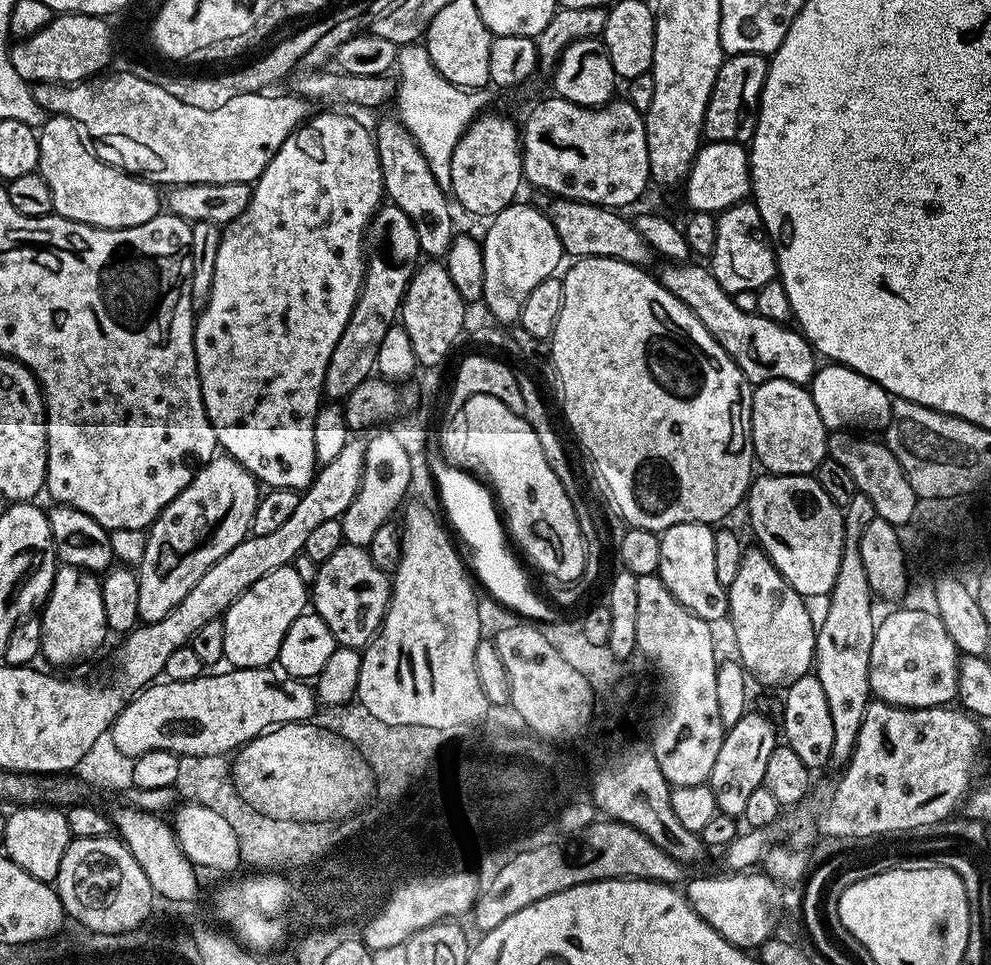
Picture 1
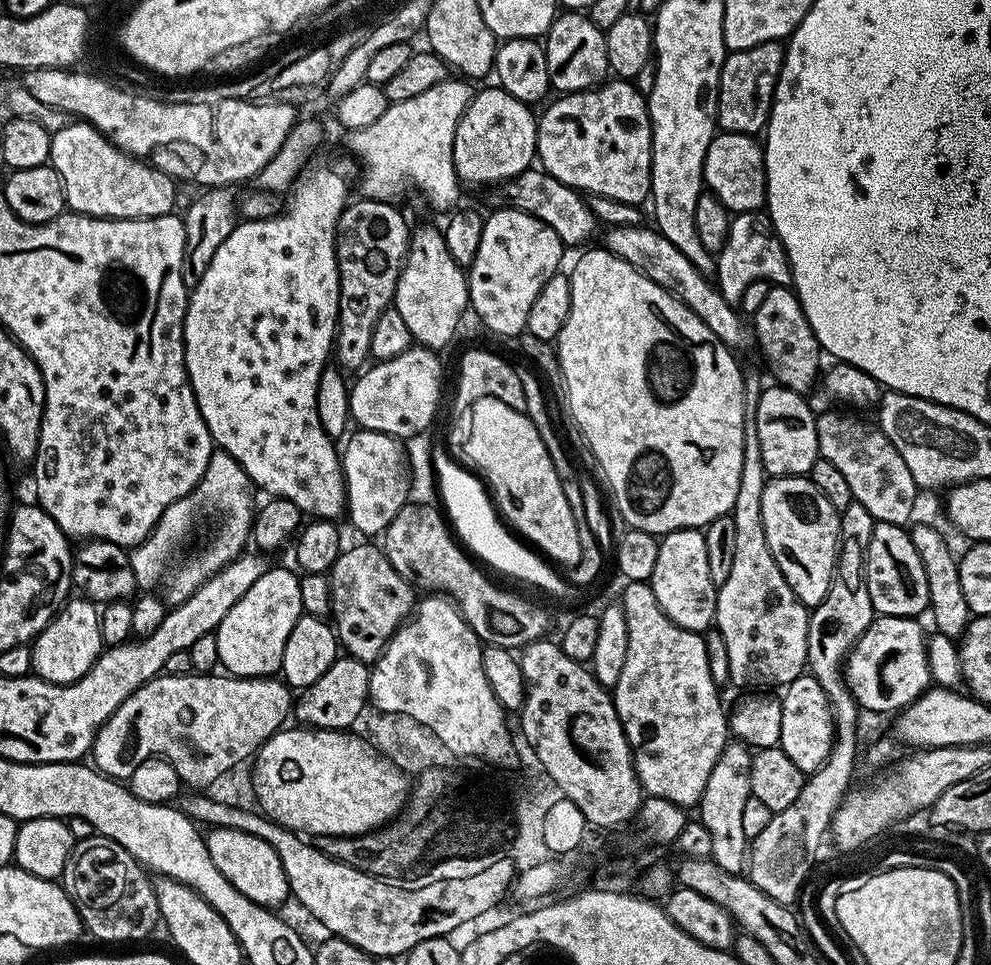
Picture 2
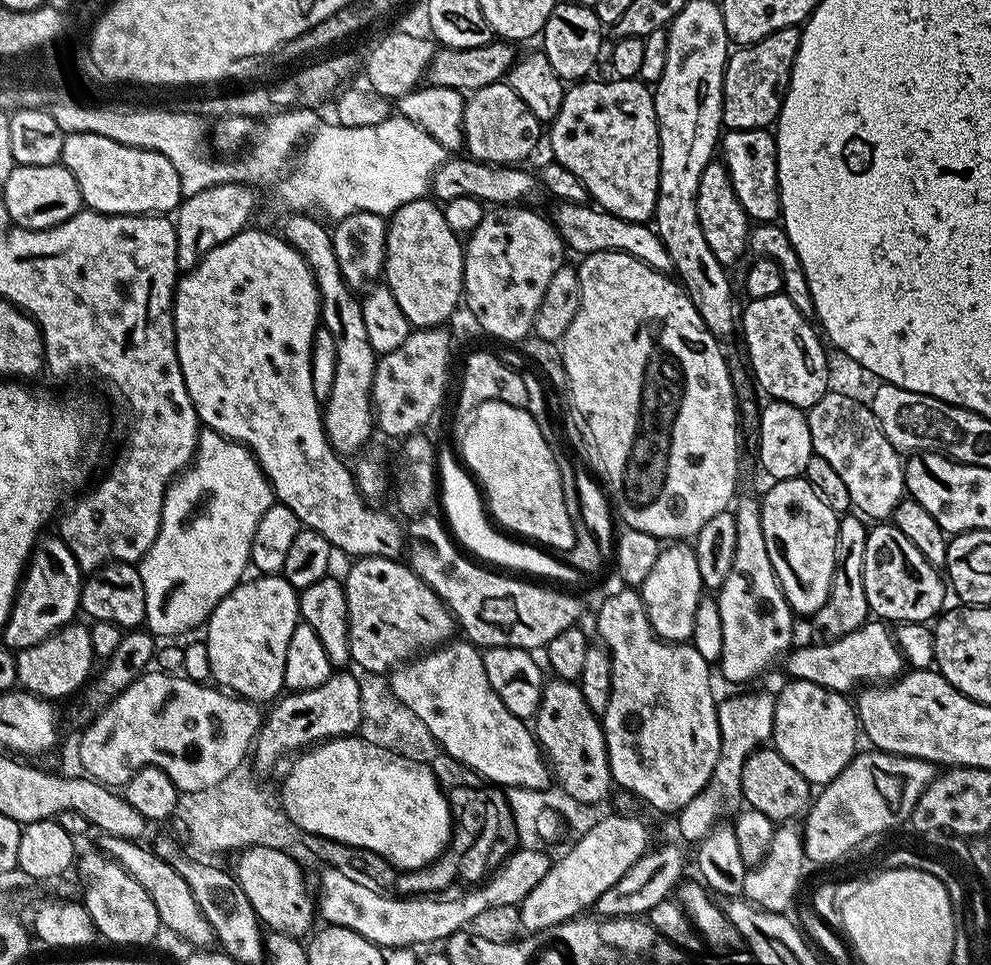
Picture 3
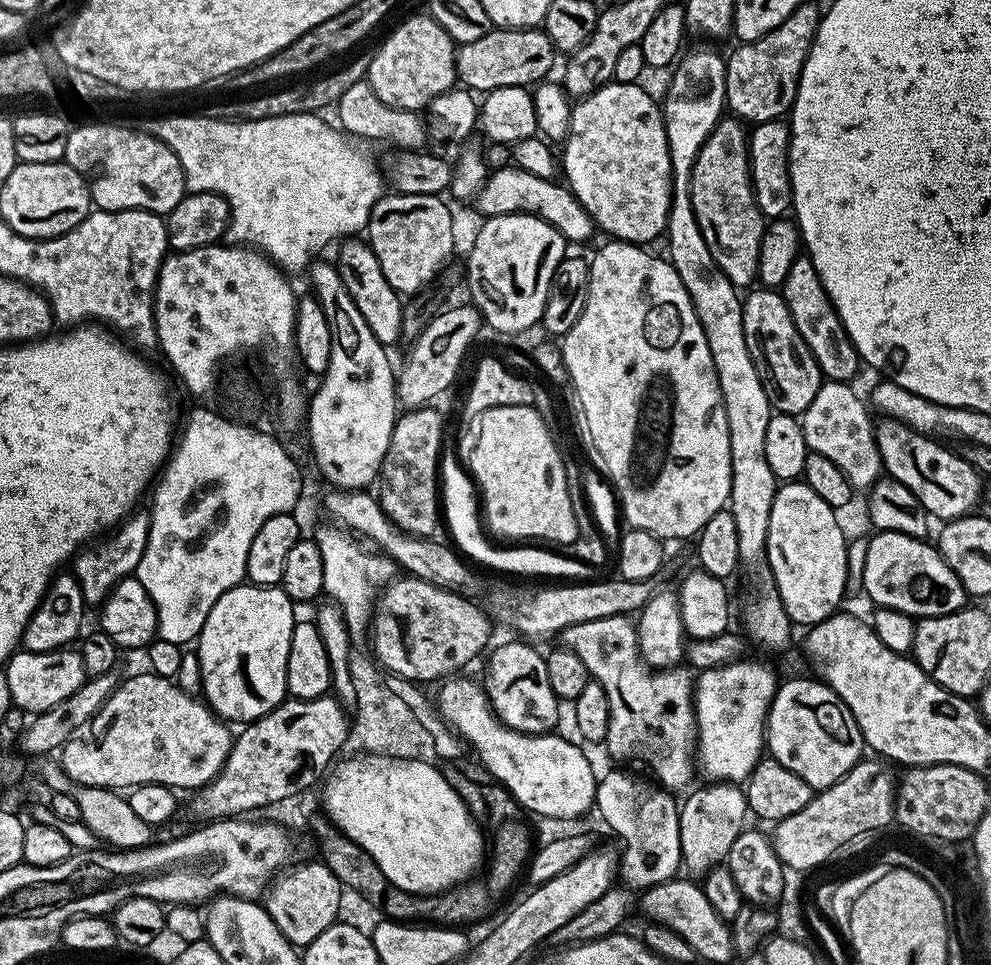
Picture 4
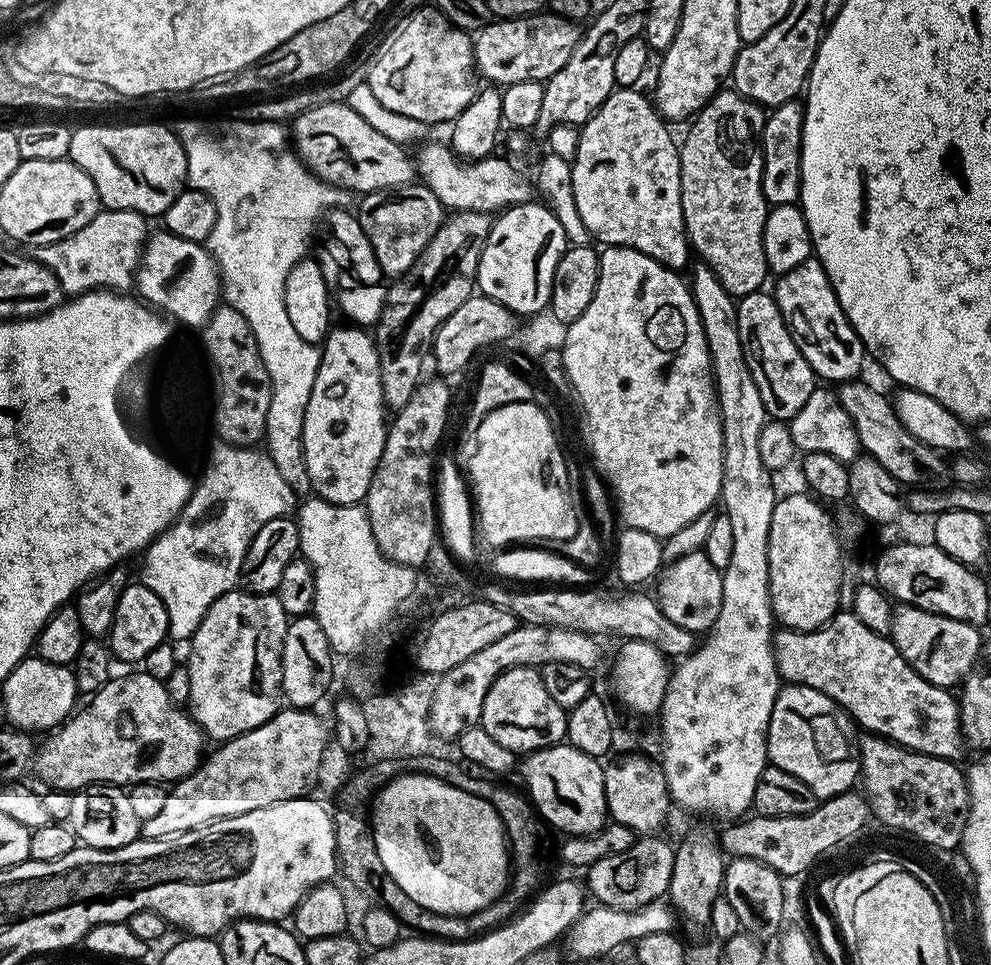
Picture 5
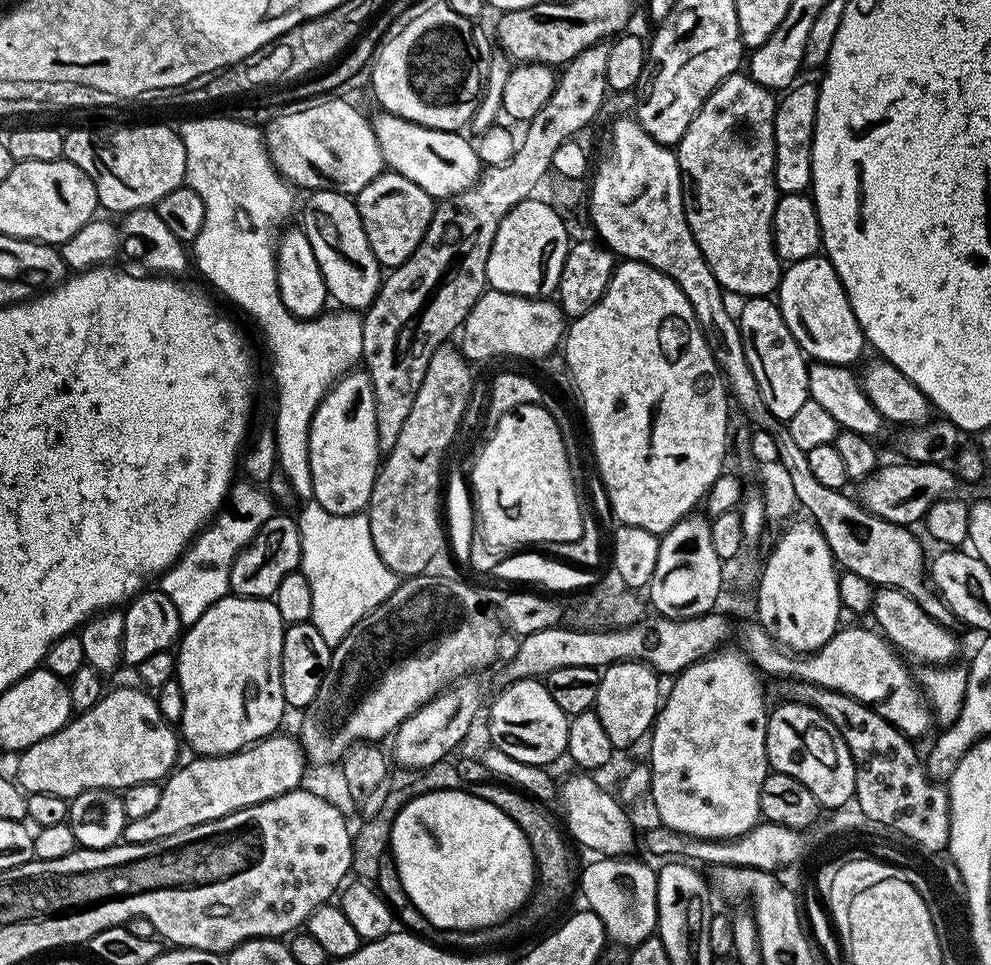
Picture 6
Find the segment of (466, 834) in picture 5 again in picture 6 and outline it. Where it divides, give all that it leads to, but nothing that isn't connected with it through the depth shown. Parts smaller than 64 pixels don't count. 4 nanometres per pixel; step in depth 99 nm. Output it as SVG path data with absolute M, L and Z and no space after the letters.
M441 788L434 792L422 792L408 803L400 807L400 812L392 823L392 839L390 841L390 856L395 861L395 872L400 877L403 895L413 904L430 923L436 928L457 928L461 934L473 932L476 928L490 928L503 923L515 915L529 900L536 885L536 862L532 856L530 842L523 834L523 830L514 823L498 806L476 796L469 790L456 788Z

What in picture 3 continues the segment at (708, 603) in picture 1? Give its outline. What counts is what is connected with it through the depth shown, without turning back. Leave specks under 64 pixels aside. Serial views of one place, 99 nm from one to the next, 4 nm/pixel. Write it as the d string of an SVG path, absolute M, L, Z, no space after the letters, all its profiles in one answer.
M672 542L661 547L658 562L654 562L650 574L646 574L646 578L638 586L638 591L642 602L646 606L646 618L650 618L650 626L662 639L673 642L691 641L692 631L694 630L694 614L697 613L701 599L706 592L702 582L702 574L698 574L696 550L691 543Z

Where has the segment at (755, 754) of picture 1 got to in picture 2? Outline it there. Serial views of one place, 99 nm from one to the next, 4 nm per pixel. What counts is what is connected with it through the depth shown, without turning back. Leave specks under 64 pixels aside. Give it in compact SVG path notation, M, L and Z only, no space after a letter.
M729 742L723 754L718 758L714 770L710 770L710 778L704 787L704 793L698 805L699 823L706 826L712 841L710 850L711 859L722 870L735 876L745 871L750 837L746 830L742 830L742 809L746 807L750 790L750 766L752 765L752 752L749 745L743 742Z

